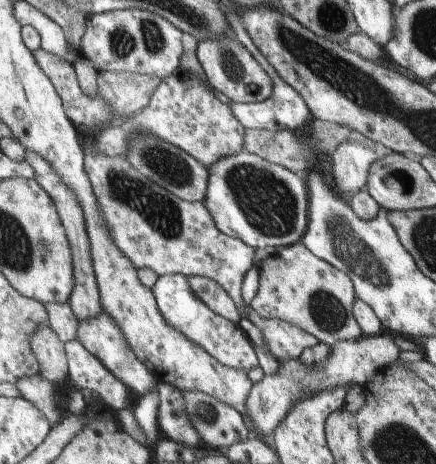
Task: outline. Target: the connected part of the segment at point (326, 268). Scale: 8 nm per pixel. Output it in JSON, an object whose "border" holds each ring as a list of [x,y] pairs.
{"border":[[[298,241],[296,244],[279,247],[272,256],[258,262],[258,287],[250,301],[254,313],[267,319],[278,319],[286,324],[297,326],[300,330],[308,332],[318,340],[318,343],[334,346],[338,340],[354,340],[362,334],[352,314],[354,294],[352,282],[344,272],[334,268],[324,260],[310,254],[304,244]]]}

